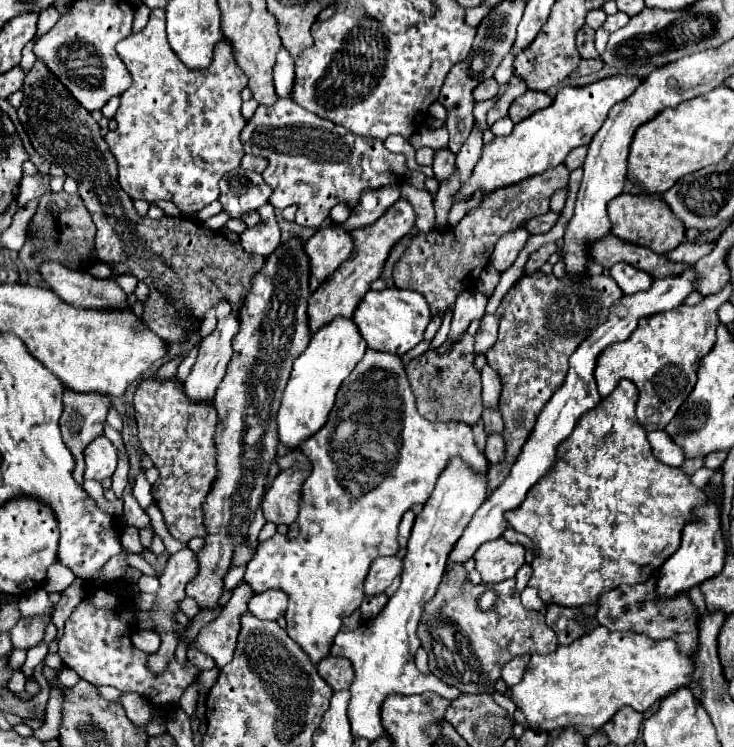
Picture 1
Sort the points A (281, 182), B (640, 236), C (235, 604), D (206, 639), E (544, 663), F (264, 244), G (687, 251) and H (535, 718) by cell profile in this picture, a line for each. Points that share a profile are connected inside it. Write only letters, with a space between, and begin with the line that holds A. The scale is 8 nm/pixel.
A
B
C D
E H
F
G

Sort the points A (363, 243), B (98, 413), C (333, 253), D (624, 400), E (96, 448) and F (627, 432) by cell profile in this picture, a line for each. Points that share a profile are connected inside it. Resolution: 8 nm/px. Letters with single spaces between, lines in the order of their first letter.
A
B
C
D F
E

